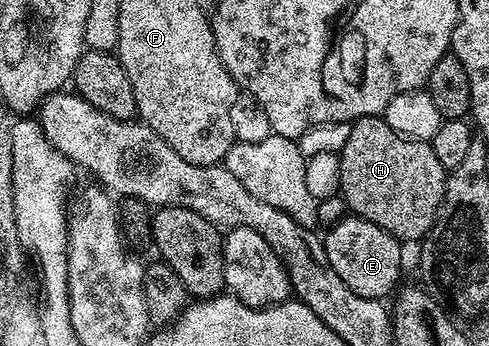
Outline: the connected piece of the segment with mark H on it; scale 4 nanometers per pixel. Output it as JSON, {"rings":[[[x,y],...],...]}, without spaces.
{"rings":[[[366,115],[351,123],[349,139],[343,150],[338,153],[340,181],[338,194],[346,203],[346,210],[352,216],[373,221],[381,229],[400,241],[406,239],[422,240],[437,217],[437,209],[443,200],[443,185],[447,182],[449,172],[437,161],[430,142],[407,138],[399,135],[383,117]]]}

